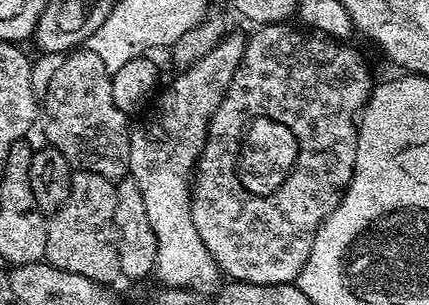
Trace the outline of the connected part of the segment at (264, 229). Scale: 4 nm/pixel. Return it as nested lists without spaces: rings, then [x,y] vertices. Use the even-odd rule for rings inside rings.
[[[266,25],[263,30],[265,38],[257,38],[254,42],[252,39],[251,44],[246,45],[246,50],[251,53],[249,62],[255,64],[251,72],[255,74],[237,74],[231,80],[225,99],[209,122],[209,138],[205,141],[205,151],[193,176],[191,220],[195,220],[195,232],[199,232],[199,240],[207,244],[207,252],[211,252],[218,271],[234,282],[260,286],[283,284],[293,282],[300,274],[309,258],[318,228],[325,223],[327,216],[331,216],[331,212],[335,212],[349,181],[353,179],[358,118],[375,85],[375,79],[369,75],[368,64],[357,51],[345,46],[349,44],[305,28],[292,30],[291,26]],[[259,117],[281,121],[294,133],[298,142],[297,162],[281,182],[278,188],[281,194],[277,194],[277,198],[265,196],[265,202],[257,202],[257,195],[249,194],[238,178],[242,135],[247,125]]]

